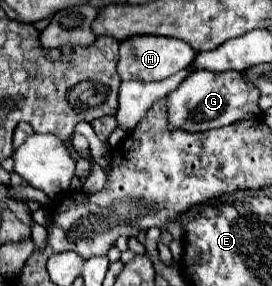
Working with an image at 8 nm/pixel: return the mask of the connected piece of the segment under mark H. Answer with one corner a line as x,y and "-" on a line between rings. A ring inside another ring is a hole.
133,36
119,44
117,74
121,80
141,80
141,82
159,82
175,72
183,70
195,60
197,52
183,40
163,38
163,36

